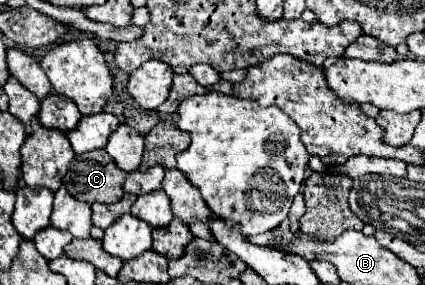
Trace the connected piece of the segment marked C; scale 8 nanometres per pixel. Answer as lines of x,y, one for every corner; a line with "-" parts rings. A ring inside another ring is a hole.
94,150
94,152
78,154
70,162
68,172
66,172
62,184
78,200
84,200
88,204
92,204
92,202
112,204
112,202
118,202
122,198
122,194
124,194
124,190
122,190
124,178
126,178
126,172
124,170
118,170
118,166
114,166
114,160
110,158
110,154
106,154
106,150

